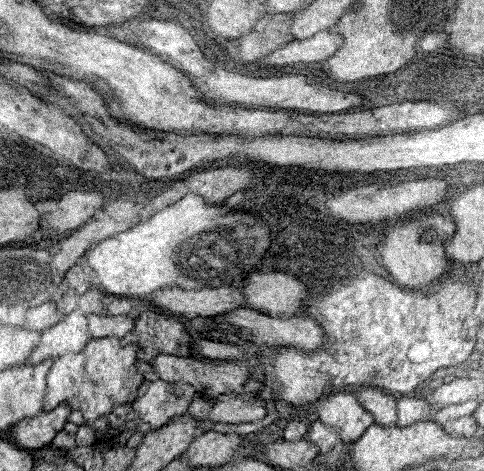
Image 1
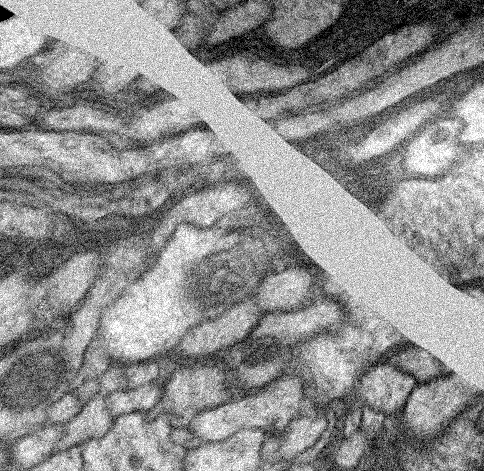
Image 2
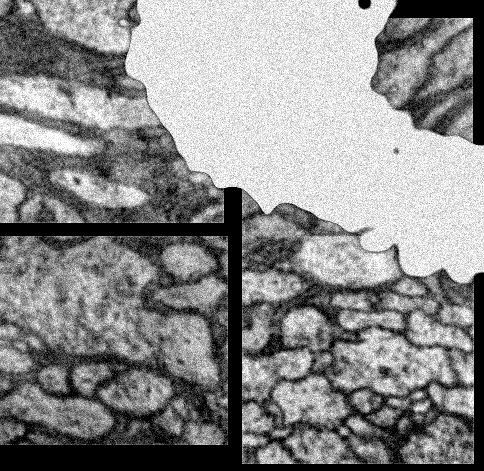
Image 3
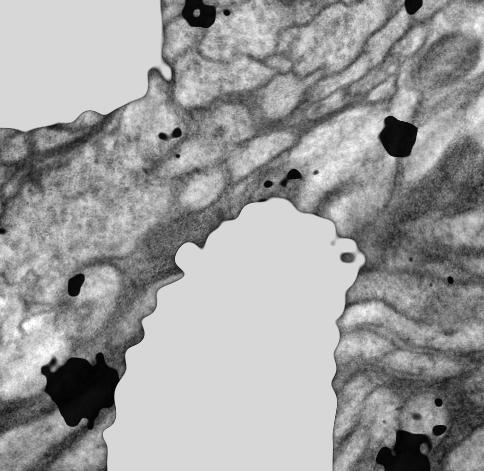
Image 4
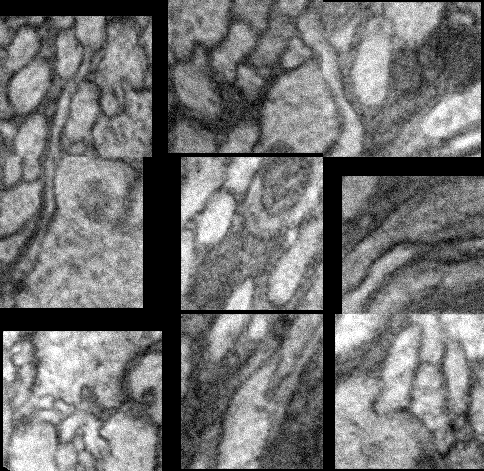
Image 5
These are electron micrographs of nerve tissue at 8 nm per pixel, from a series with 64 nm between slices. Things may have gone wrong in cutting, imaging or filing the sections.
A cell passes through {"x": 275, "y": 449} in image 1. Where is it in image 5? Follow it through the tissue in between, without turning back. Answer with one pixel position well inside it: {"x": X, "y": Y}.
{"x": 31, "y": 139}

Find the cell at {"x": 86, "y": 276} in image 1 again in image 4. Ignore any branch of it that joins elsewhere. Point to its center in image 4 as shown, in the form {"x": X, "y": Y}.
{"x": 384, "y": 91}

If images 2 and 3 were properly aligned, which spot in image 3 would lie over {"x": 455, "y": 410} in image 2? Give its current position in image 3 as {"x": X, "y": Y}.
{"x": 54, "y": 430}

